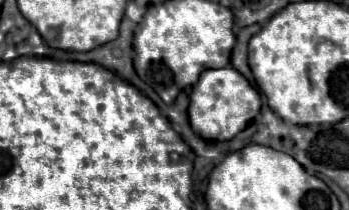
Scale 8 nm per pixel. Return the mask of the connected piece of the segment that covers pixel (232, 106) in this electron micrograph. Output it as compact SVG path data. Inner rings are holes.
M235 68L205 70L191 92L189 122L193 132L205 140L231 140L259 114L261 108L259 92ZM201 92L205 94L203 98Z

